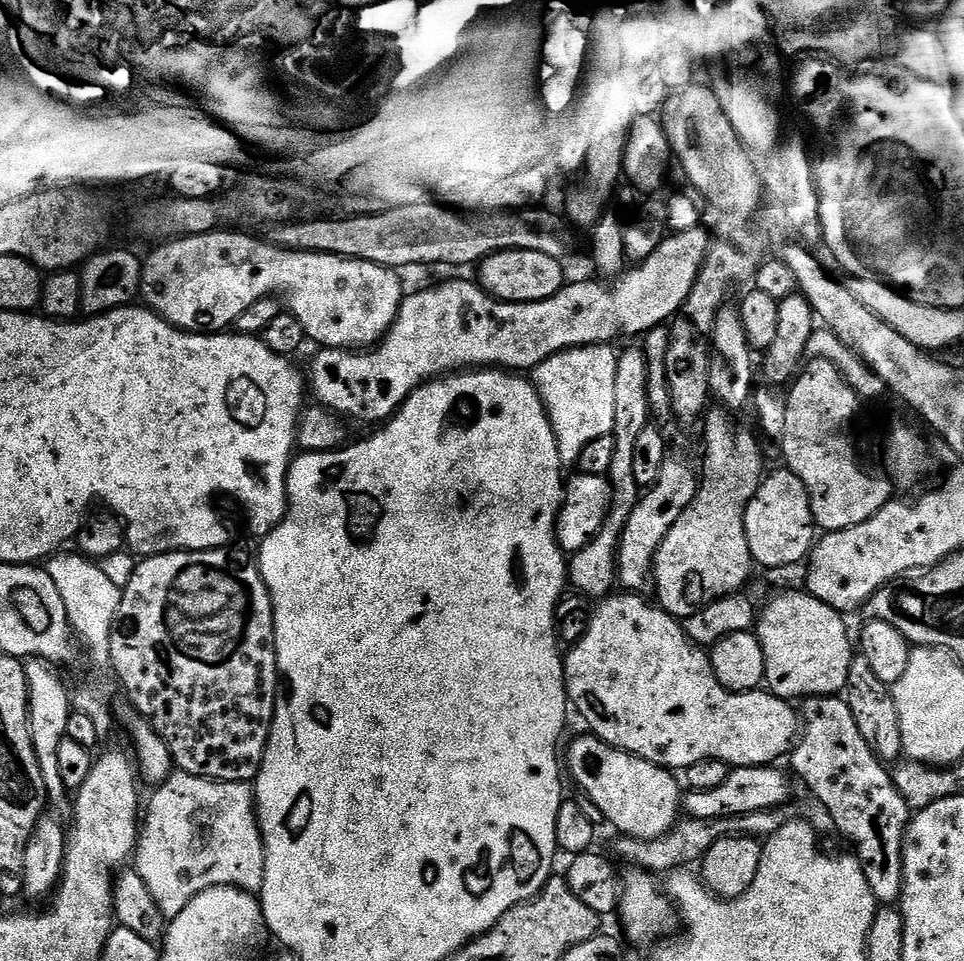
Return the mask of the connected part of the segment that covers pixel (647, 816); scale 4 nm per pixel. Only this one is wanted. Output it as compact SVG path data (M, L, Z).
M591 734L583 735L568 748L567 771L572 771L586 800L602 812L605 821L612 823L621 837L650 841L676 827L682 816L682 791L669 769L657 768L648 760L610 748Z

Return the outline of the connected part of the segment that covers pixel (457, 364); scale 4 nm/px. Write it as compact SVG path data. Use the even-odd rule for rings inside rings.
M682 252L661 258L654 262L657 263L648 274L632 281L622 292L572 296L561 308L560 305L553 307L548 317L536 321L501 320L489 309L488 313L482 305L476 304L472 296L409 295L403 301L391 331L374 351L369 354L352 354L341 364L324 364L313 370L312 384L310 380L311 399L313 396L321 404L319 407L333 417L341 416L344 420L380 426L391 420L408 400L413 399L415 392L412 391L419 384L428 384L439 376L464 376L467 372L480 372L483 368L501 368L504 372L512 372L508 374L528 374L524 372L542 367L547 360L563 352L572 352L575 348L592 348L595 344L608 344L619 332L624 336L643 338L650 332L663 329L669 321L679 316L703 266L703 255L696 252Z

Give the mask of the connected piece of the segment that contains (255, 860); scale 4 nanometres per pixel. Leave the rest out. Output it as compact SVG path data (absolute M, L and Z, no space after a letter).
M177 771L168 777L163 784L155 789L156 794L146 800L146 811L142 816L140 839L134 853L134 871L140 875L142 882L146 882L146 890L154 898L154 902L164 913L165 917L171 918L182 914L186 906L196 896L211 888L238 888L242 892L251 894L259 893L264 881L264 839L260 834L260 824L256 820L256 802L254 792L247 784L218 784L215 780L202 780L197 776L187 776L185 772Z

